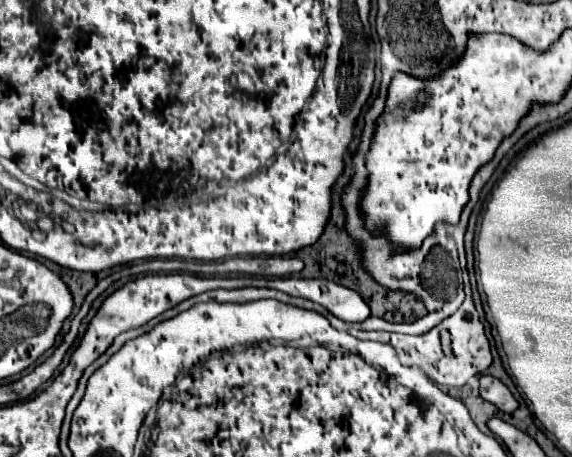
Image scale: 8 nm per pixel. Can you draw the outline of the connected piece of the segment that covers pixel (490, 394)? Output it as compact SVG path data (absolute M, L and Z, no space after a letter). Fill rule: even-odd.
M480 375L478 389L480 389L480 397L482 399L494 403L504 413L512 413L518 407L518 403L512 397L510 389L500 379L496 379L492 375Z

